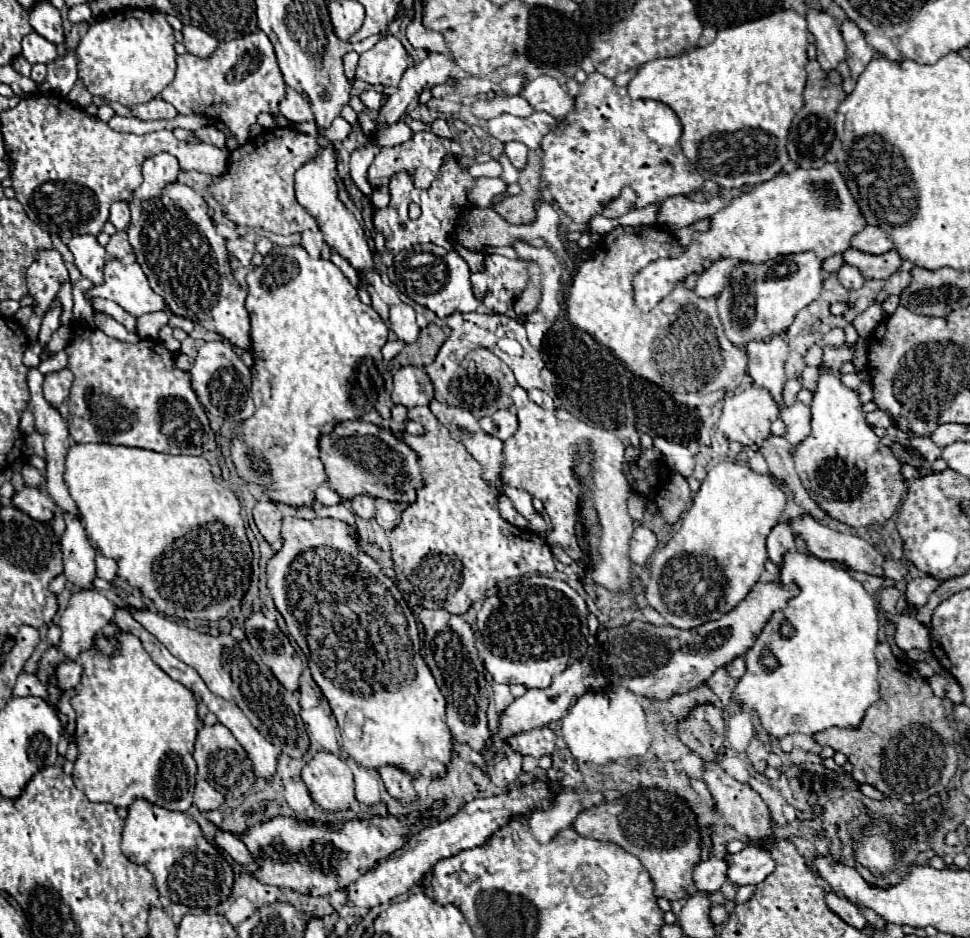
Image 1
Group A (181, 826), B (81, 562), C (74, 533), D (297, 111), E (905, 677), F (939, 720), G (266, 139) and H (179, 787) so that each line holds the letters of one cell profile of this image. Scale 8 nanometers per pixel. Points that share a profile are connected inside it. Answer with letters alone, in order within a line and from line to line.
A
B C
D
E F
G
H

